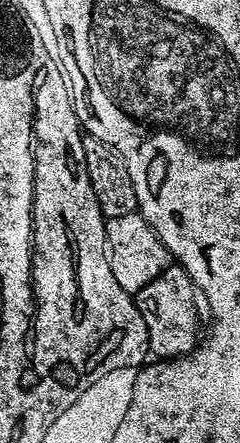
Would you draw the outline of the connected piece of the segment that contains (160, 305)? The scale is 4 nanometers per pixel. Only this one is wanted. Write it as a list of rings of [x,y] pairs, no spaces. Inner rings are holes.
[[[170,264],[135,294],[135,301],[143,316],[143,324],[147,324],[150,355],[161,360],[182,358],[199,345],[199,333],[197,334],[199,291],[184,268]]]

